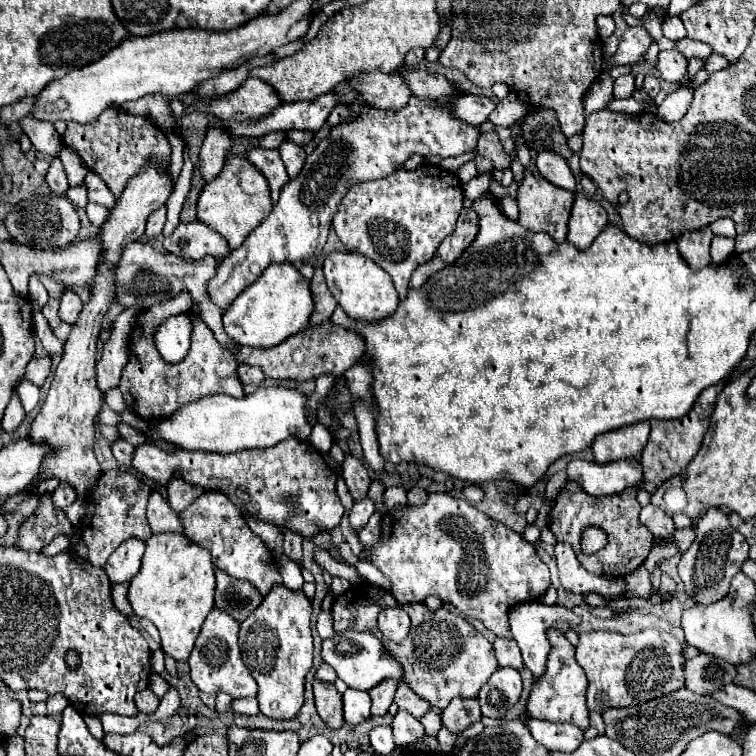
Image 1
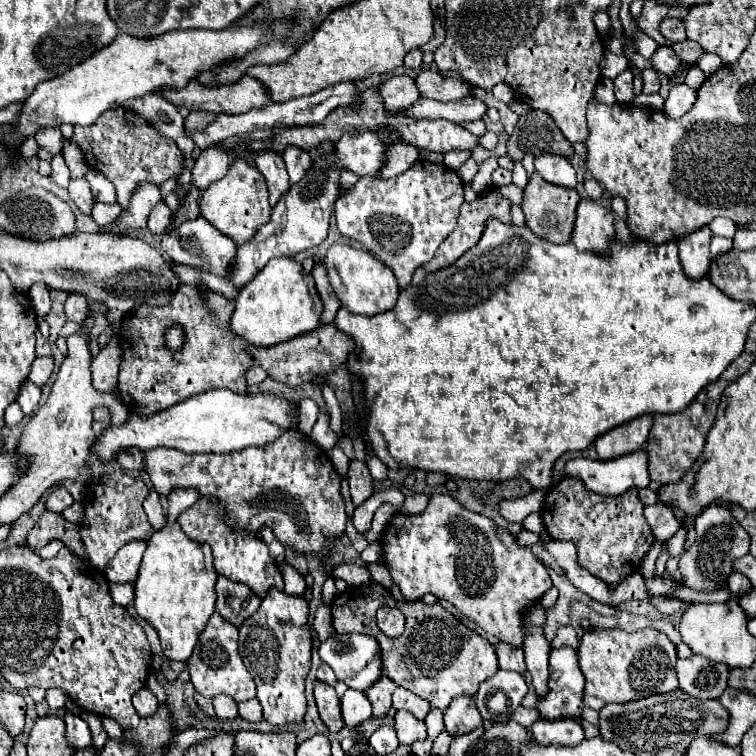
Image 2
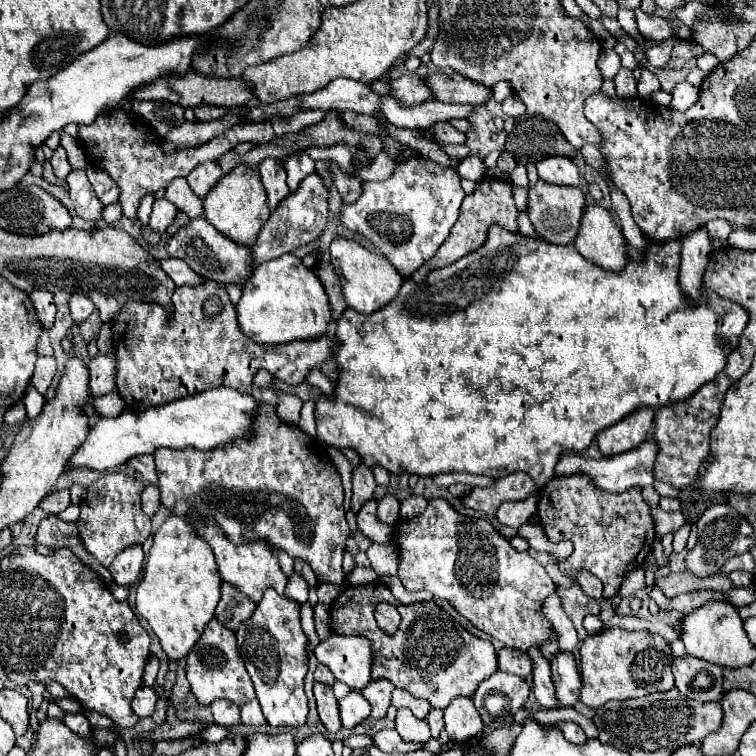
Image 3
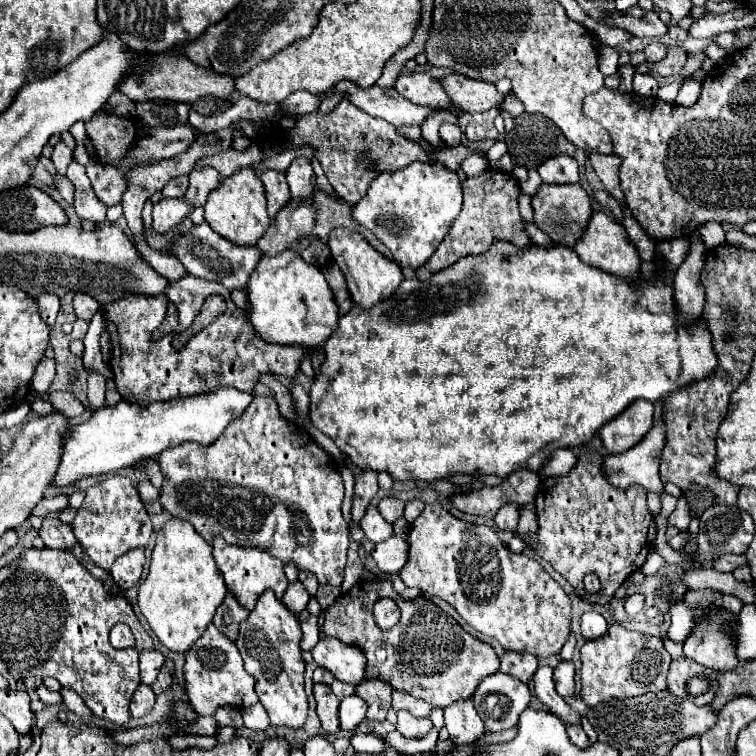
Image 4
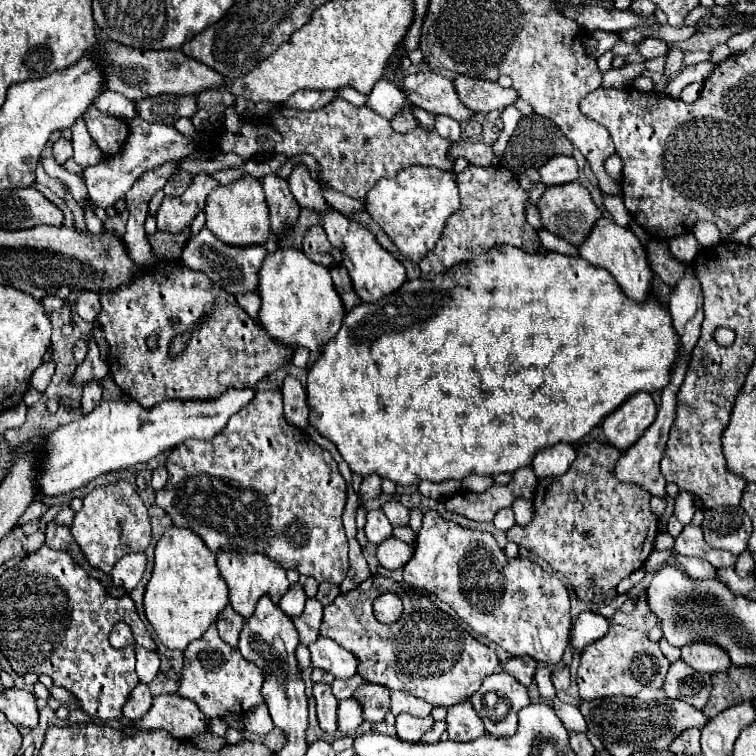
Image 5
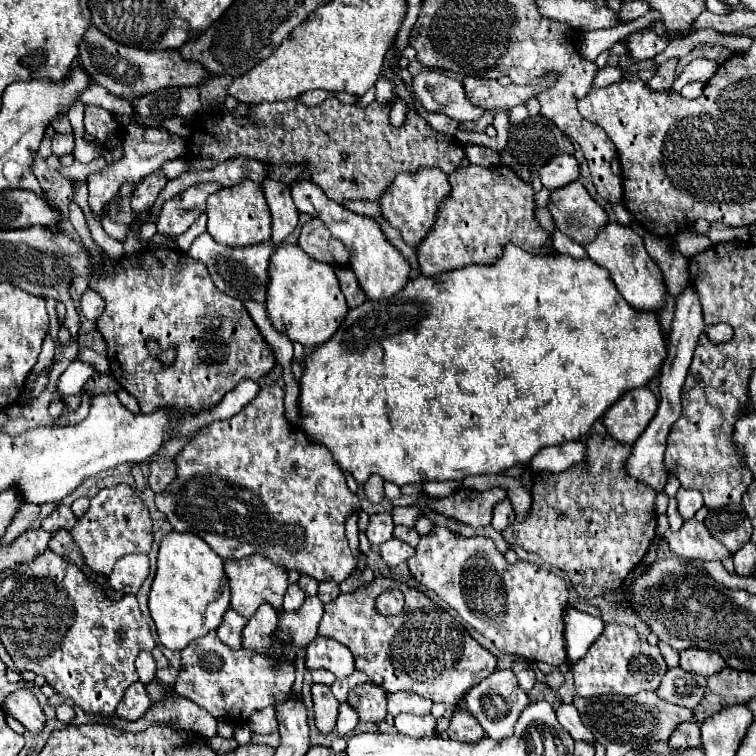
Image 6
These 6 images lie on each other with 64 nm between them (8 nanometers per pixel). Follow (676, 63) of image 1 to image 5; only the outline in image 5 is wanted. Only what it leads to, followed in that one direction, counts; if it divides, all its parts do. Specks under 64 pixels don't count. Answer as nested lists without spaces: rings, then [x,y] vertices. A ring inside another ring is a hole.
[[[646,38],[638,44],[638,52],[650,60],[650,58],[656,58],[656,56],[664,56],[668,50],[668,44],[662,42],[662,40],[654,40],[654,38]]]

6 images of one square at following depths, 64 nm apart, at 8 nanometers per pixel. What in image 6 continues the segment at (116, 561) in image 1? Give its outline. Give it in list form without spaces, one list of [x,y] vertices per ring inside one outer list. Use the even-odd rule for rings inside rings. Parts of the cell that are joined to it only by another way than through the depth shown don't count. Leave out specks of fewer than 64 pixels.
[[[132,554],[124,556],[116,562],[114,572],[108,576],[110,586],[114,590],[120,590],[124,594],[136,594],[142,586],[142,582],[150,574],[150,564],[146,554]]]

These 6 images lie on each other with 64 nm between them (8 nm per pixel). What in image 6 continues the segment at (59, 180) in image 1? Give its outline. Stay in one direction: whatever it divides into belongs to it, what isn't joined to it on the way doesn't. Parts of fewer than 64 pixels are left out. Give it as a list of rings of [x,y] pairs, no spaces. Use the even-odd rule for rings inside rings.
[[[56,132],[52,136],[52,150],[56,156],[62,156],[62,154],[68,154],[74,150],[74,134],[62,134],[62,132]]]

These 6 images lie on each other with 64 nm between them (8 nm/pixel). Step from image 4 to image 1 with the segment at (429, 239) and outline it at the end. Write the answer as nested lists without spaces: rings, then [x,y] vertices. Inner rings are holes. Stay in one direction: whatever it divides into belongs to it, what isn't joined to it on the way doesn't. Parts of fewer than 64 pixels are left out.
[[[424,162],[410,172],[400,170],[384,180],[354,184],[348,190],[348,196],[344,196],[344,202],[340,202],[332,224],[342,244],[380,264],[392,276],[398,296],[404,298],[412,272],[428,262],[440,242],[454,232],[462,200],[464,192],[458,178],[442,166]]]

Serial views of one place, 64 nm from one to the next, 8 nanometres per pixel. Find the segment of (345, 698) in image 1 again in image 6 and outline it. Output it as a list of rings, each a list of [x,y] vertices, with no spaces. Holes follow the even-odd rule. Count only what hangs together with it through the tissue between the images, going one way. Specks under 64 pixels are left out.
[[[346,702],[340,704],[340,714],[338,714],[338,724],[336,730],[340,736],[348,736],[358,724],[358,714],[352,710],[352,706],[348,706]]]

